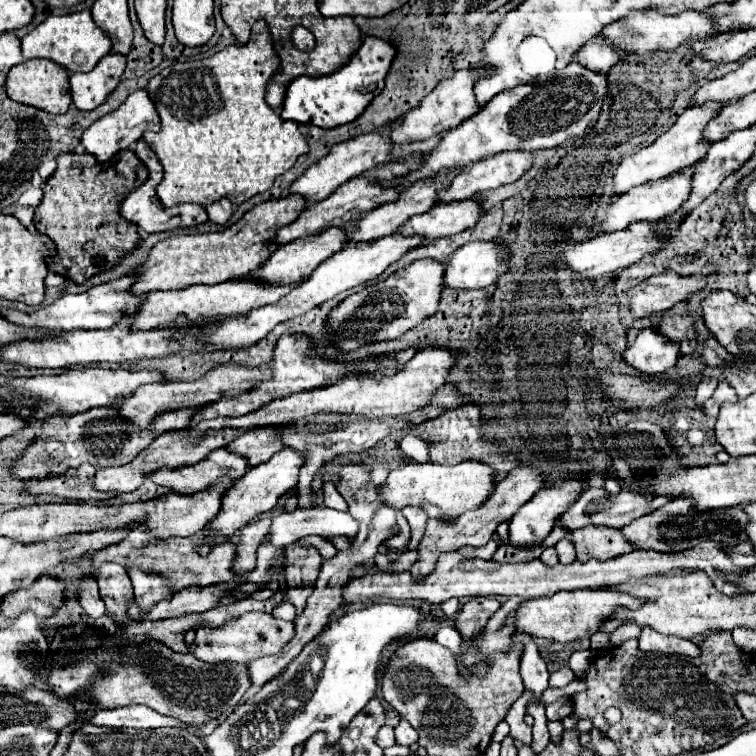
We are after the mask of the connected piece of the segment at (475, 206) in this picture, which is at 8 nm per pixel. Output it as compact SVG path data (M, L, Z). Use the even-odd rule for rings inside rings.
M476 194L468 200L452 202L452 204L436 204L430 212L412 216L402 228L400 234L412 236L422 234L426 242L458 234L466 228L476 226L482 212L482 196Z

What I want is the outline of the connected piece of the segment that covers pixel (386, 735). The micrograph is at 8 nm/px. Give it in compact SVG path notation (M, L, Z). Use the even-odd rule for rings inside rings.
M382 726L376 734L376 744L380 748L388 748L388 746L394 746L396 740L394 740L394 730L390 726Z

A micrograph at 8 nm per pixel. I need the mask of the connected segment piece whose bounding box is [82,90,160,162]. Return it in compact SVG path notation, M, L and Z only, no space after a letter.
M138 90L138 92L132 92L132 94L126 98L126 102L124 102L116 112L110 112L110 114L106 114L104 118L96 120L96 122L84 132L82 144L86 146L86 152L88 152L88 154L96 156L96 160L108 162L108 160L112 160L118 152L132 148L132 144L138 142L146 130L160 132L160 116L158 116L156 106L152 104L152 98L148 96L148 92L146 92L146 90Z

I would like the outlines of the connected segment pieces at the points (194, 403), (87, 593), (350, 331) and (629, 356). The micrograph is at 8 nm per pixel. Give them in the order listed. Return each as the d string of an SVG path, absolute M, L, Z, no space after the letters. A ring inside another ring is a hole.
M222 364L222 366L216 366L206 376L202 376L200 380L194 380L194 382L168 382L168 384L146 384L146 386L140 386L138 392L134 392L134 396L130 396L126 400L118 400L116 406L118 406L120 414L126 420L132 420L132 424L136 424L140 428L146 428L162 412L180 410L180 408L198 408L198 406L204 406L204 404L218 402L222 398L240 396L240 394L256 388L260 382L270 380L270 378L272 378L270 368L262 368L260 370L260 368L240 366L240 364Z
M86 578L82 580L82 594L80 594L80 604L84 608L86 614L92 614L92 616L104 616L106 614L106 608L104 608L104 602L100 600L100 594L98 594L98 586L96 586L96 580L94 578Z
M432 258L416 260L408 268L402 268L390 278L386 278L384 282L368 286L340 302L330 314L330 342L338 350L348 352L370 342L398 338L438 312L442 290L444 264Z
M642 330L622 354L630 366L640 370L642 374L652 376L676 366L680 358L680 346L658 332Z

